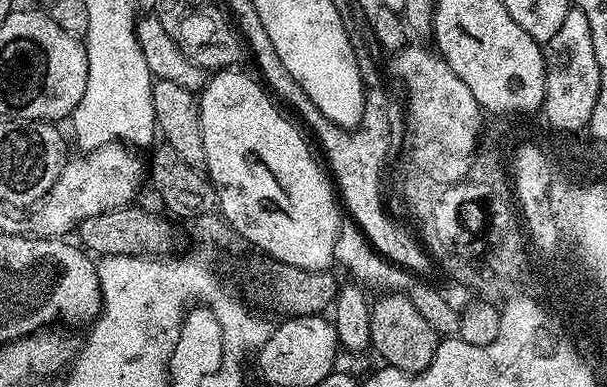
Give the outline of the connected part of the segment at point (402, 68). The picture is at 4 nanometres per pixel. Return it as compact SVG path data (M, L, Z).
M404 45L402 49L394 52L387 67L390 73L401 82L407 91L407 111L405 110L405 136L407 135L407 145L411 149L412 161L421 165L421 169L425 169L431 177L435 179L451 179L457 177L463 171L463 157L469 155L471 145L473 145L473 137L475 137L475 128L484 128L485 118L482 107L473 97L469 87L461 81L450 69L438 54L426 51L423 47L411 47L412 45Z

